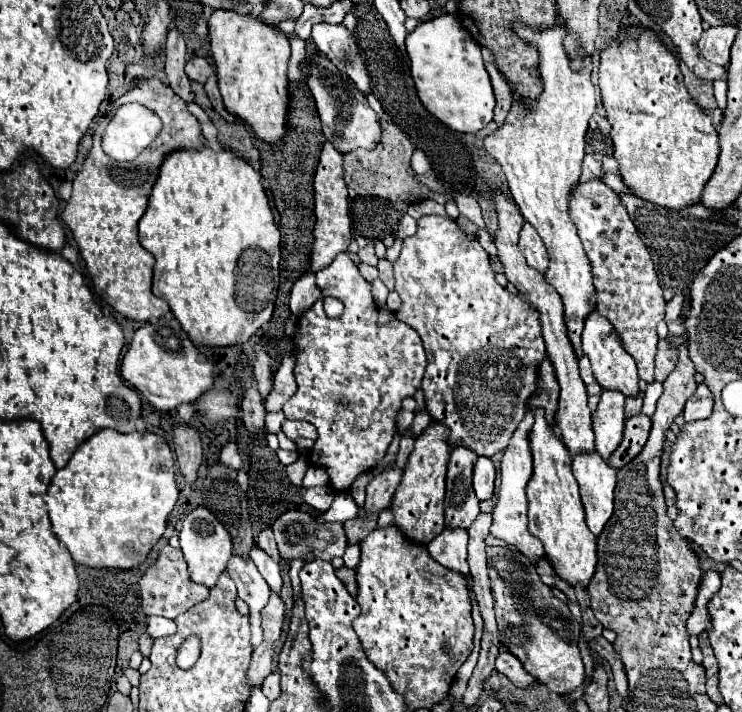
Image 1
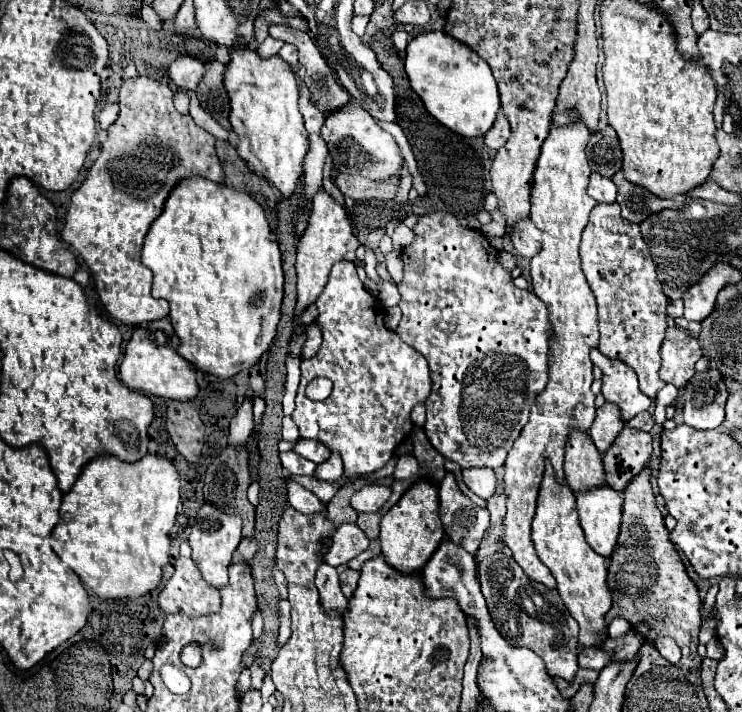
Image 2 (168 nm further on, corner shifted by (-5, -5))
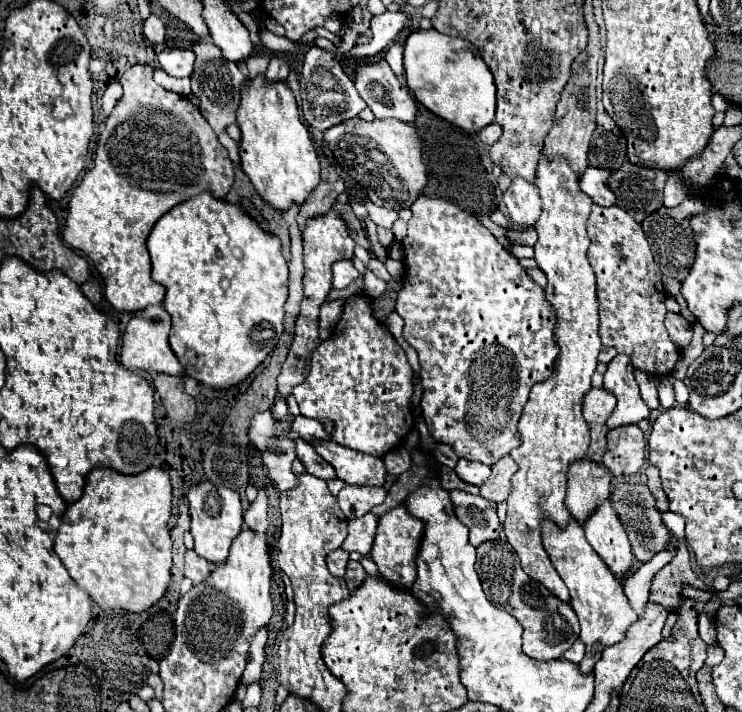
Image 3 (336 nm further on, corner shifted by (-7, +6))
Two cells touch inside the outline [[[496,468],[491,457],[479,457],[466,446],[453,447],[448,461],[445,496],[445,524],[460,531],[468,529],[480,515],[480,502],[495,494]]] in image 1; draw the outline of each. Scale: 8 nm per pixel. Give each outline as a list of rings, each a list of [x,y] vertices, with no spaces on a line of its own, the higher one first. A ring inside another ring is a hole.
[[[466,446],[453,447],[448,461],[445,524],[460,531],[468,529],[480,515],[480,502],[472,487],[473,465],[479,454]]]
[[[479,457],[473,465],[472,487],[478,500],[490,500],[495,494],[496,468],[491,457]]]

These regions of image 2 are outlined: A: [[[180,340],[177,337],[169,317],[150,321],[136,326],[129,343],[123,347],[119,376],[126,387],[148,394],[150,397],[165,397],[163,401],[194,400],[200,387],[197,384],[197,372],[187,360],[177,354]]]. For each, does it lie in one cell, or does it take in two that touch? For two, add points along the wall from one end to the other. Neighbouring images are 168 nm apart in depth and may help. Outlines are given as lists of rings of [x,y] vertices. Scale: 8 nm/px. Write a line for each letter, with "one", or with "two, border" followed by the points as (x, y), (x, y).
A: one

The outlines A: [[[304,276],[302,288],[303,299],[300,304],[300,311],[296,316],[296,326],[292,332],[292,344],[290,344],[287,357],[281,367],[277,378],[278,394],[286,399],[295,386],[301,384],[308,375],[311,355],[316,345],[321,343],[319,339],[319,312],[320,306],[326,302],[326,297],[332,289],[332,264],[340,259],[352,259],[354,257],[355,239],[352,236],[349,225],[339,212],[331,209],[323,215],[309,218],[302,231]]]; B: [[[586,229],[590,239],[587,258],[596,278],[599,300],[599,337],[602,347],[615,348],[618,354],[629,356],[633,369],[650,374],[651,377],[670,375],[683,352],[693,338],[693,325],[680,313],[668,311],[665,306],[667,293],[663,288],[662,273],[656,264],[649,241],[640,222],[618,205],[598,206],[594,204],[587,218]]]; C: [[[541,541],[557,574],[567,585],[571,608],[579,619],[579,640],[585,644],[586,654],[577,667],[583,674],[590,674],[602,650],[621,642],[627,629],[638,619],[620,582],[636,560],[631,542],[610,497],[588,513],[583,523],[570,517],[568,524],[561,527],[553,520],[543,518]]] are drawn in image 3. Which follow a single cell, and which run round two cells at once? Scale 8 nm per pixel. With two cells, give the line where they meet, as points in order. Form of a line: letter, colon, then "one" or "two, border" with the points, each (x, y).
A: one
B: two, border (668, 311), (664, 315), (663, 325), (668, 338), (679, 352)
C: two, border (582, 523), (583, 534), (592, 549), (608, 569), (619, 578)

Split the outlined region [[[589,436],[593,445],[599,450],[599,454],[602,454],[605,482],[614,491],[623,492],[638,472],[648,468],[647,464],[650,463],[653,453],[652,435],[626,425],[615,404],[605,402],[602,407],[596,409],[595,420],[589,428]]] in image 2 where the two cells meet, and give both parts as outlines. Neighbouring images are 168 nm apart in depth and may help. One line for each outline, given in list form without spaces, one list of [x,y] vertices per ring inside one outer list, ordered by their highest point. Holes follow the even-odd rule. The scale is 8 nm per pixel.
[[[605,402],[602,407],[596,409],[595,420],[589,428],[589,436],[599,454],[605,454],[605,451],[609,450],[609,446],[614,443],[625,425],[626,422],[622,421],[619,408],[615,404]]]
[[[623,426],[609,450],[602,454],[607,486],[623,492],[638,472],[648,468],[653,453],[651,436],[646,431]]]

